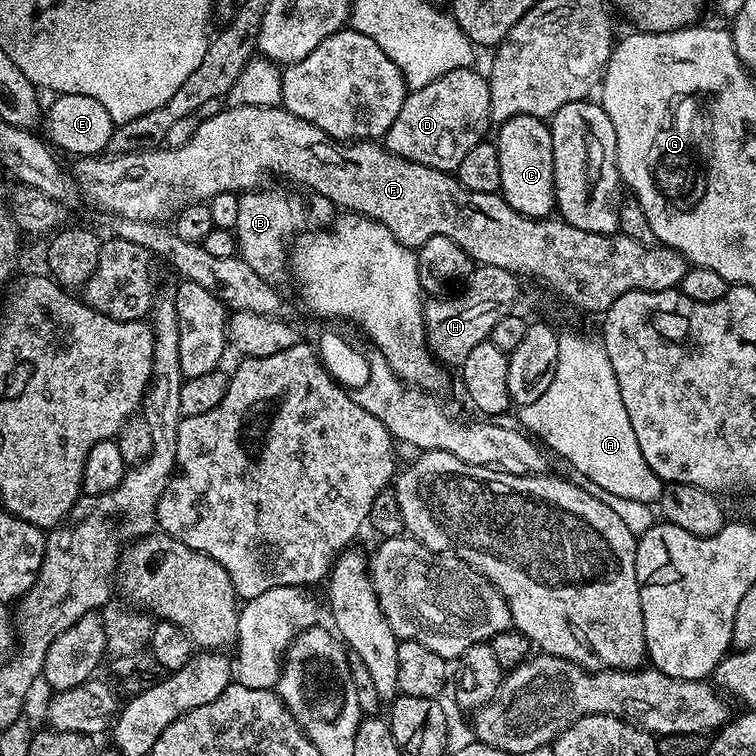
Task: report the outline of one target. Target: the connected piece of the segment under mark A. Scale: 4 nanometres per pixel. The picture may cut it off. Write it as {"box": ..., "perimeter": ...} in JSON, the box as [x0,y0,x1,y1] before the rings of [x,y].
{"box":[519,332,665,505],"perimeter":[[[576,332],[563,333],[550,387],[542,398],[523,405],[519,412],[519,427],[549,453],[557,452],[574,471],[581,472],[593,489],[636,504],[655,505],[659,501],[665,483],[646,466],[646,458],[642,458],[638,438],[634,438],[634,426],[630,426],[626,406],[622,406],[614,366],[610,366],[599,339],[591,340]]]}

